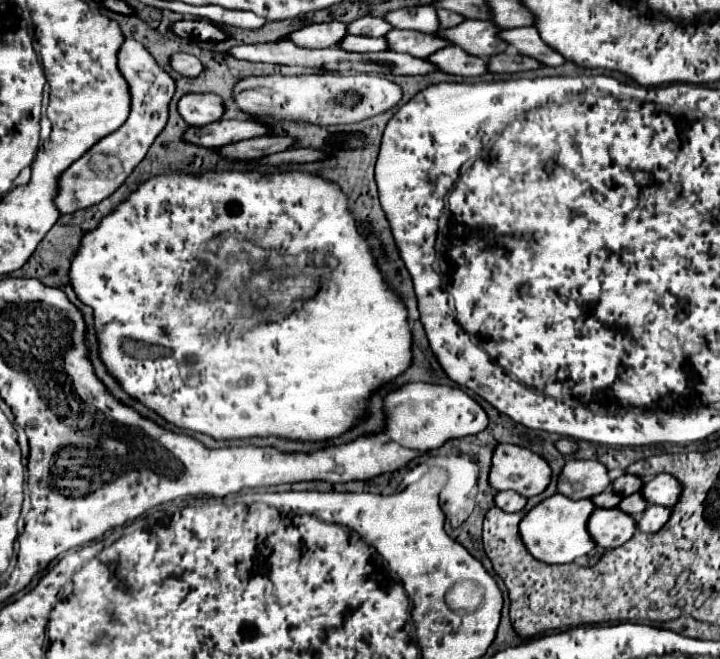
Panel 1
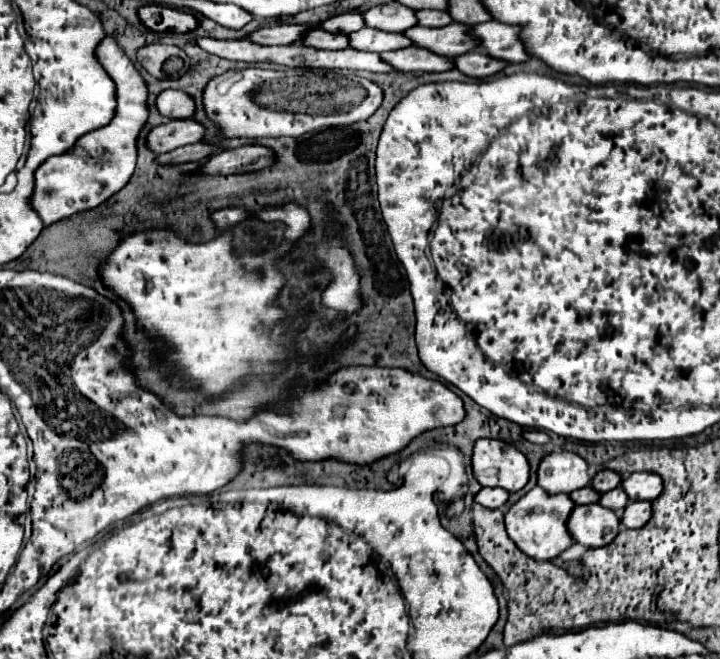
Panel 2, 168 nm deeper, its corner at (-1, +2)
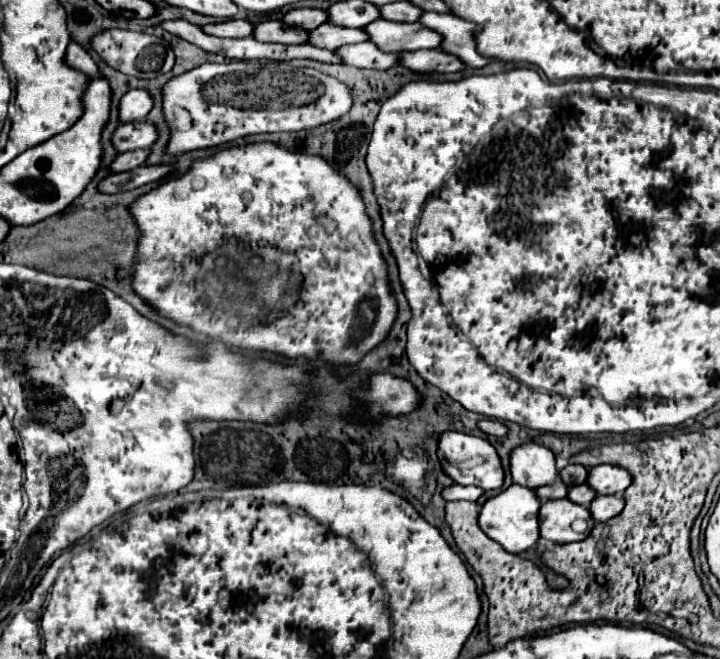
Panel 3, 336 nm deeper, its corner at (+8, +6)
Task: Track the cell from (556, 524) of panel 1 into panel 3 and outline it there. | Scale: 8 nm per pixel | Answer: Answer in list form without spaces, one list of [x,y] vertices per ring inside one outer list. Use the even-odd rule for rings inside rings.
[[[511,484],[507,490],[503,490],[501,494],[489,498],[481,510],[479,510],[479,528],[495,542],[499,542],[507,552],[519,554],[525,552],[529,548],[535,546],[537,538],[539,538],[539,498],[533,494],[533,490],[525,488],[525,486],[517,486]]]

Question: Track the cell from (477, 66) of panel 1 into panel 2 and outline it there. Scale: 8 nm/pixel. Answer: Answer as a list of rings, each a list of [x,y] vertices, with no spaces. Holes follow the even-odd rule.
[[[410,46],[394,52],[384,52],[382,58],[400,72],[446,72],[454,70],[452,58],[434,54],[426,48]]]

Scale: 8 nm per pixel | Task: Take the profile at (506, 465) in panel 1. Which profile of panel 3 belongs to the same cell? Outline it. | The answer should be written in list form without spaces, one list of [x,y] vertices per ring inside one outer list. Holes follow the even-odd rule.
[[[443,432],[437,442],[437,456],[443,472],[457,484],[473,484],[483,490],[501,488],[503,484],[503,468],[495,448],[477,436],[461,434],[461,432]]]

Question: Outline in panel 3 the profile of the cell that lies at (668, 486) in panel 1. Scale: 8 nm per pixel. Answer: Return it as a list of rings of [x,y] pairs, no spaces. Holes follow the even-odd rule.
[[[599,464],[589,468],[589,482],[597,494],[623,494],[631,484],[631,476],[627,470],[611,464]]]

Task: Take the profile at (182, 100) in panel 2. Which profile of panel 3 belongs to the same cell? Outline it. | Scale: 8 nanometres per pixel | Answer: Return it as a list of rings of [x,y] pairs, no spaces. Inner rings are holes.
[[[129,90],[119,100],[119,122],[143,120],[149,114],[151,106],[151,96],[145,90]]]

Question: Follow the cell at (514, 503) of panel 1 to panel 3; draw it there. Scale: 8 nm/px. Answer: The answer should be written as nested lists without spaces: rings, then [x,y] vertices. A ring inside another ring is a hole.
[[[451,484],[447,488],[443,488],[441,496],[449,502],[449,500],[477,500],[483,494],[481,488],[477,486],[459,486],[459,484]]]

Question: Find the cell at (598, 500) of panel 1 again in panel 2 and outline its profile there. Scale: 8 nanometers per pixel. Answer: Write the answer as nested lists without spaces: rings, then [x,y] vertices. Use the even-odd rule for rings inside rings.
[[[586,486],[586,488],[582,488],[582,490],[576,490],[576,492],[572,492],[570,494],[570,498],[576,502],[576,504],[592,504],[592,502],[598,502],[598,498],[600,498],[602,494],[598,494],[594,488],[590,488],[590,486]]]

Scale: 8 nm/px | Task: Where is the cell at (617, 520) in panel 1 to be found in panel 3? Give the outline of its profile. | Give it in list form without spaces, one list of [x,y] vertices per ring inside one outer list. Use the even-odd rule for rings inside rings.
[[[567,498],[563,500],[549,500],[541,506],[541,538],[557,542],[557,544],[567,544],[567,542],[577,542],[589,536],[593,528],[593,518],[585,506],[573,504]],[[575,520],[585,520],[587,530],[585,532],[575,532],[573,522]]]

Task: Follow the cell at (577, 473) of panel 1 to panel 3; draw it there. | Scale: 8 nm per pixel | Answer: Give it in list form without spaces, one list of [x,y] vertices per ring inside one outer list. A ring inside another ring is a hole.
[[[525,442],[509,454],[509,470],[513,482],[525,488],[551,484],[559,476],[553,452],[535,442]]]

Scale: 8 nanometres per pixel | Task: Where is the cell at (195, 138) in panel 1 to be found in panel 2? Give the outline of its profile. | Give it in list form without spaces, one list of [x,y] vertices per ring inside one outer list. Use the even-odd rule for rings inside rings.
[[[170,120],[166,124],[156,126],[148,134],[148,146],[156,154],[164,154],[180,146],[196,144],[204,140],[204,134],[206,134],[206,128],[196,120]]]

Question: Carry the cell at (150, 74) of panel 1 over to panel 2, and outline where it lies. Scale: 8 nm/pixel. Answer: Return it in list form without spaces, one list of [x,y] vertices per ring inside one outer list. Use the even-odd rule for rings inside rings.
[[[106,36],[100,42],[100,46],[96,48],[96,54],[104,70],[116,82],[116,100],[118,100],[116,116],[108,126],[84,134],[74,144],[74,148],[70,148],[66,154],[48,158],[36,170],[36,188],[32,196],[32,206],[36,208],[36,212],[40,214],[46,226],[62,218],[68,218],[76,212],[100,206],[112,194],[116,194],[120,188],[128,184],[136,168],[138,136],[148,120],[146,80],[142,78],[138,68],[132,64],[124,48],[112,36]]]

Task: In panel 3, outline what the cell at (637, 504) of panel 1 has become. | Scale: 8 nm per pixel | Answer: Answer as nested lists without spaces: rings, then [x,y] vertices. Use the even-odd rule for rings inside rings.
[[[581,484],[581,486],[571,486],[569,488],[569,500],[575,502],[575,504],[581,504],[581,506],[589,506],[589,502],[597,496],[595,490],[591,490],[587,484]]]

